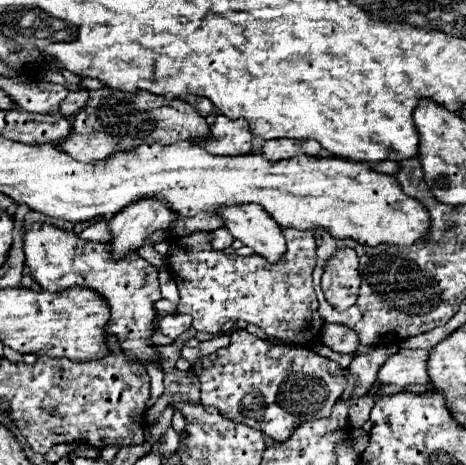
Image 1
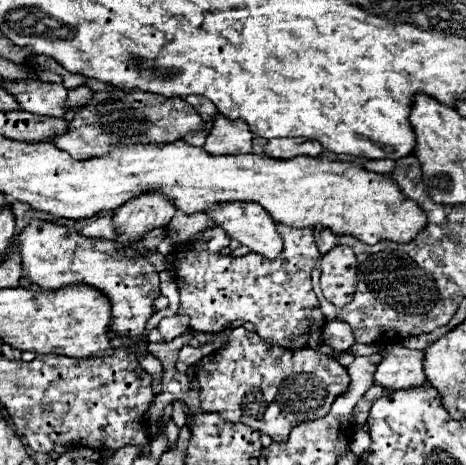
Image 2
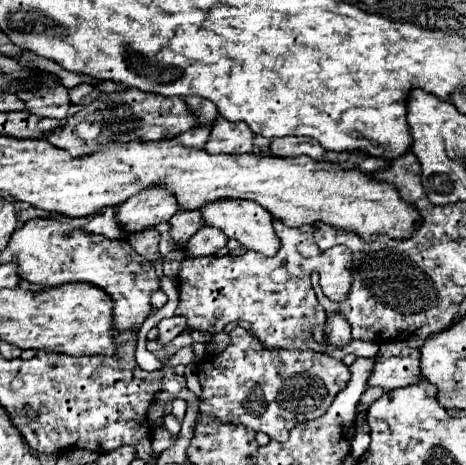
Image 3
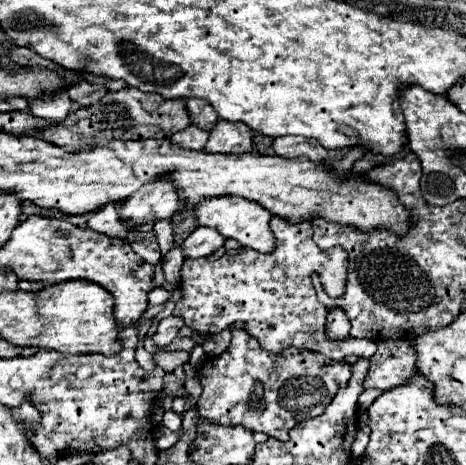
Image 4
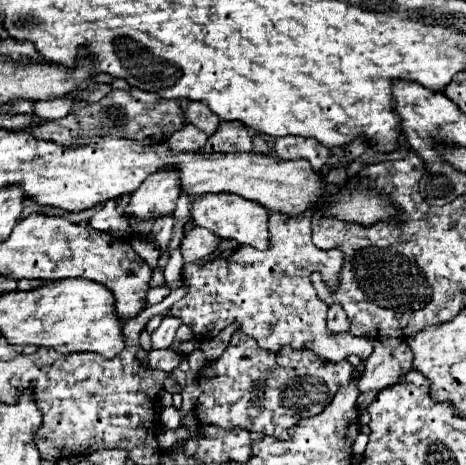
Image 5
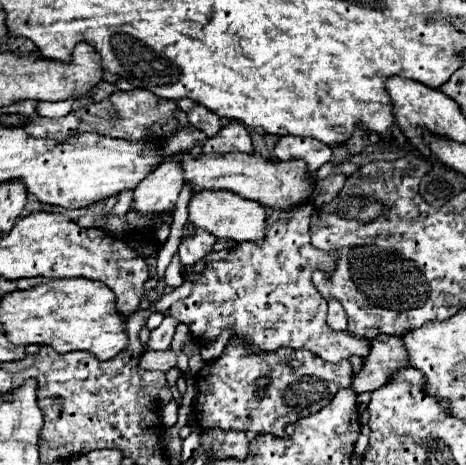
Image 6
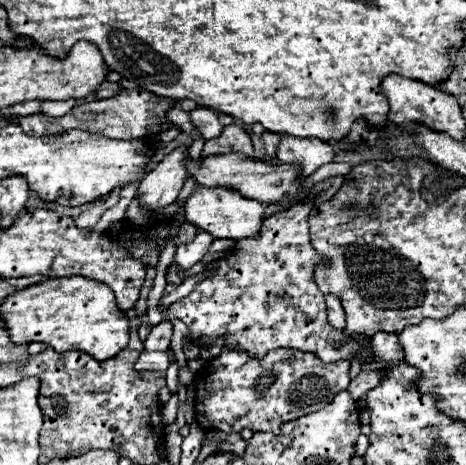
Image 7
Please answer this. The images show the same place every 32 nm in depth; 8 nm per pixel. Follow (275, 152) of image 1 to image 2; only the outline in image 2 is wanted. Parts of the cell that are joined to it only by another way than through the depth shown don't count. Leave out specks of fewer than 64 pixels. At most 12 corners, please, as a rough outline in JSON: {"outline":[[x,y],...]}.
{"outline":[[272,138],[266,154],[318,158],[322,146],[308,138]]}

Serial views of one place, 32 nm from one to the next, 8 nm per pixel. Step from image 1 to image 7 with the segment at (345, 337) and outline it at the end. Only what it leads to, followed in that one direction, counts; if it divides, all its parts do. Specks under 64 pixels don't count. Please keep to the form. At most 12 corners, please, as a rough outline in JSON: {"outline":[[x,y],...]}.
{"outline":[[326,294],[328,322],[344,330],[344,310],[334,294]]}

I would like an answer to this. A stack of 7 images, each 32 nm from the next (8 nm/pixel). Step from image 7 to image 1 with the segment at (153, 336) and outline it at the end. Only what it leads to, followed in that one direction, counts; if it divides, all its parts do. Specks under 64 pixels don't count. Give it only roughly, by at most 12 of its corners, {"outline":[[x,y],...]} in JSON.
{"outline":[[184,314],[162,316],[160,332],[170,340],[184,334],[192,324]]}

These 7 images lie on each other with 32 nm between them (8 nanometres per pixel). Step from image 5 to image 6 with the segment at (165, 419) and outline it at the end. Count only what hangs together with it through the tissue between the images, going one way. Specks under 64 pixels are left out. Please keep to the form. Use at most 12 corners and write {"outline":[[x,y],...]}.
{"outline":[[172,398],[162,406],[162,422],[166,426],[176,424],[178,404]]}

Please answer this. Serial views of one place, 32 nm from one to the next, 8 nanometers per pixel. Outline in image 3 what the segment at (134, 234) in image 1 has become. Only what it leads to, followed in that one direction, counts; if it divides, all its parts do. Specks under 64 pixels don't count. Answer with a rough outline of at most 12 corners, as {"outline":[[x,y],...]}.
{"outline":[[166,186],[142,188],[120,204],[126,232],[168,222],[180,208]]}

